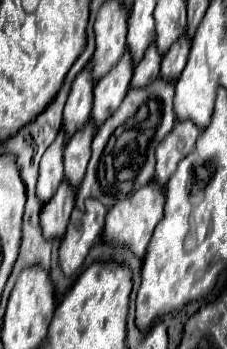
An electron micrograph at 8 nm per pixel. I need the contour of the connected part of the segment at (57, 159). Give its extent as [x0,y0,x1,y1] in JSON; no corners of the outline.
[37,131,65,203]

